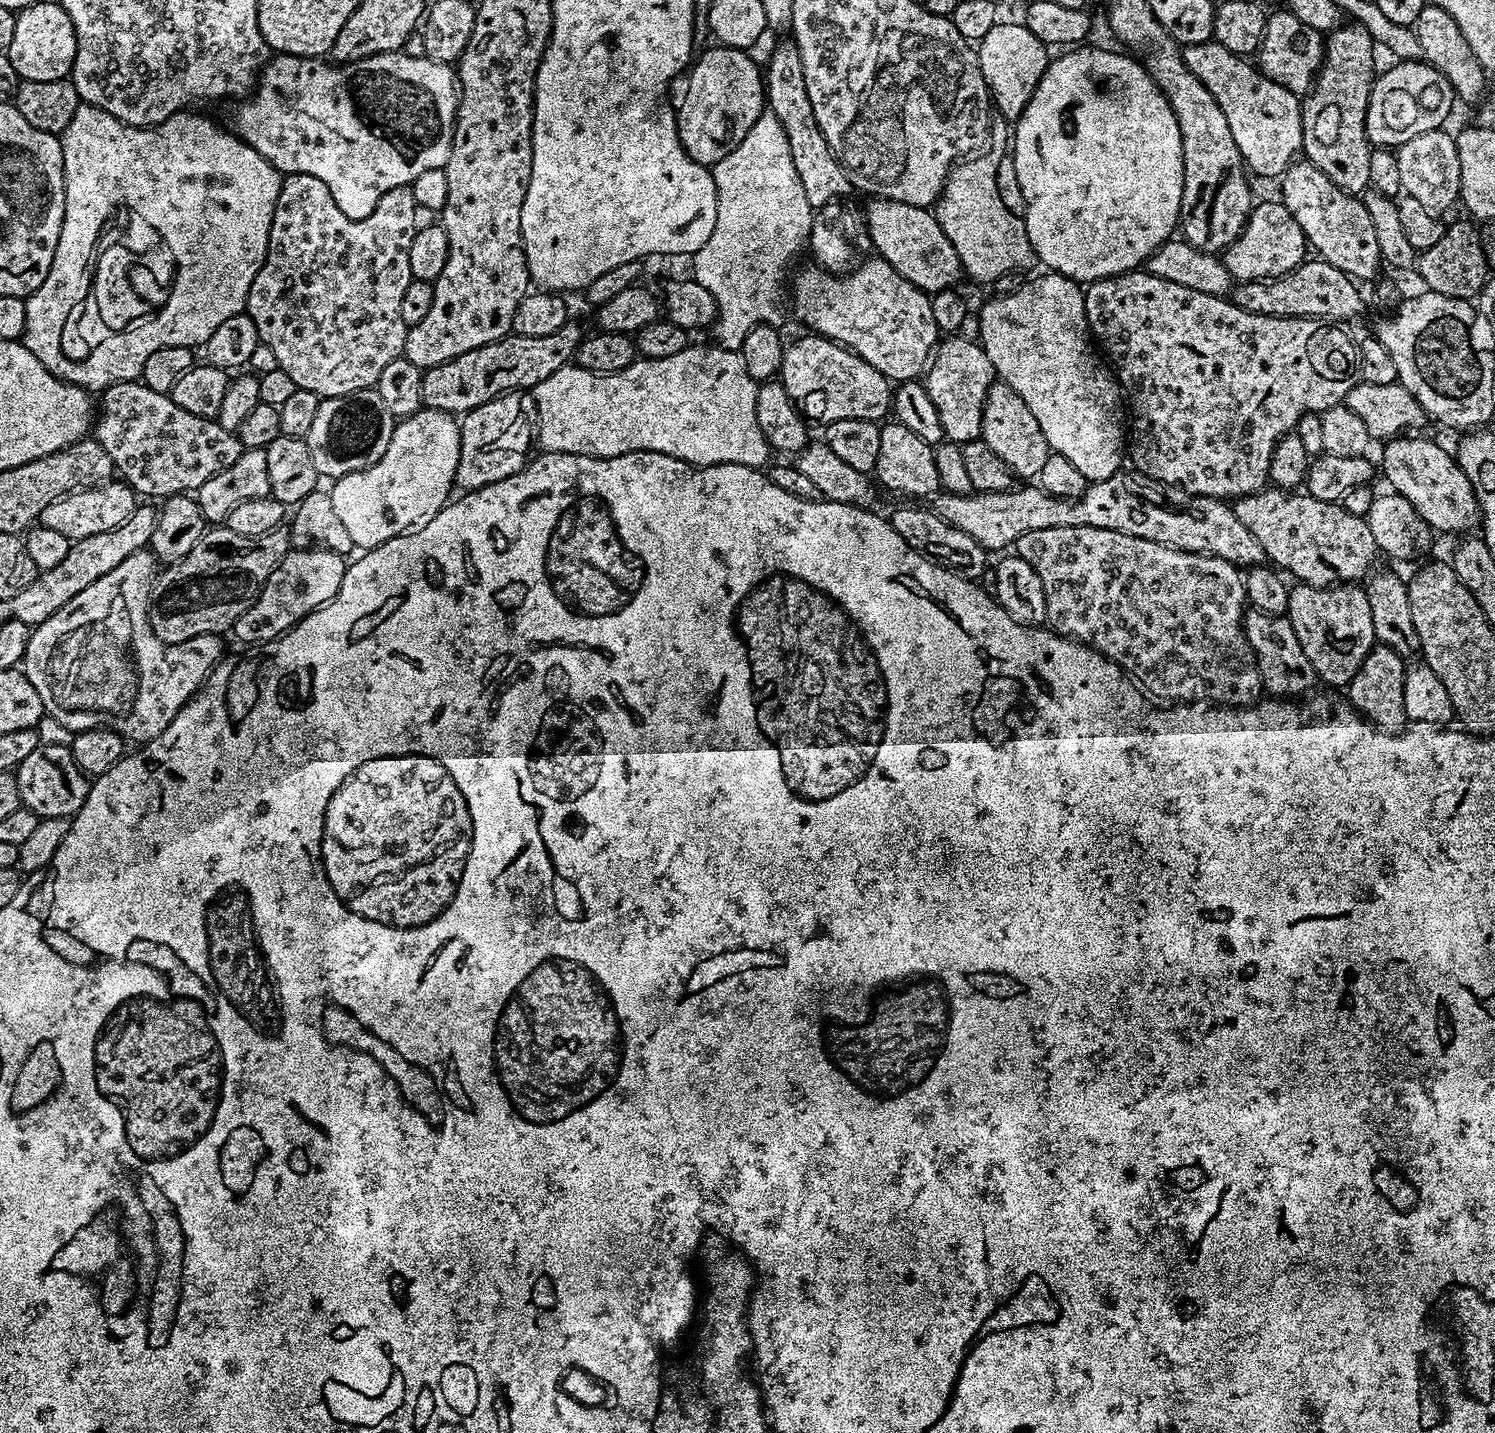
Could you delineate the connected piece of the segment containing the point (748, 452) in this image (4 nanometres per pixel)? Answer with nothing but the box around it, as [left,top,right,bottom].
[534,346,770,470]

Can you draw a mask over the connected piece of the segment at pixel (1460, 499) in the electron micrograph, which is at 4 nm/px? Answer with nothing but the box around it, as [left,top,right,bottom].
[1383,434,1477,532]

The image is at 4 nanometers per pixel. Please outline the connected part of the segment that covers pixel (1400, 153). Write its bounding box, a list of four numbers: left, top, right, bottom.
[1396,128,1461,212]

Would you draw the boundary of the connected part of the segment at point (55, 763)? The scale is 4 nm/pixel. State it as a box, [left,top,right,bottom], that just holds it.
[14,744,90,818]

